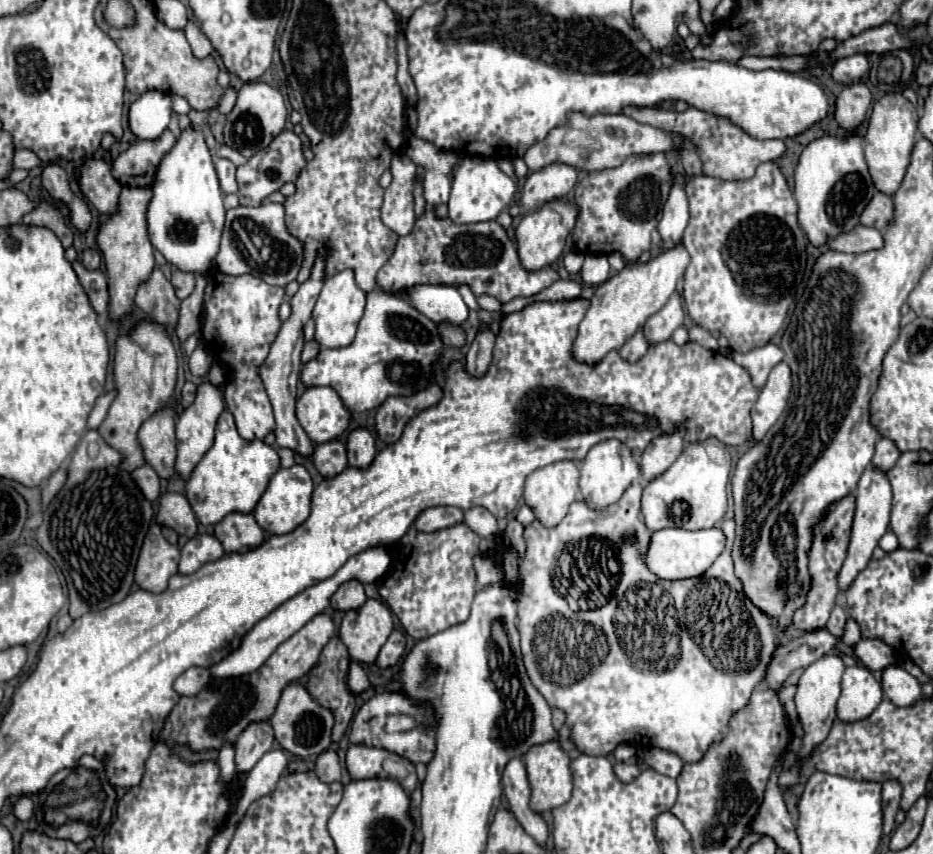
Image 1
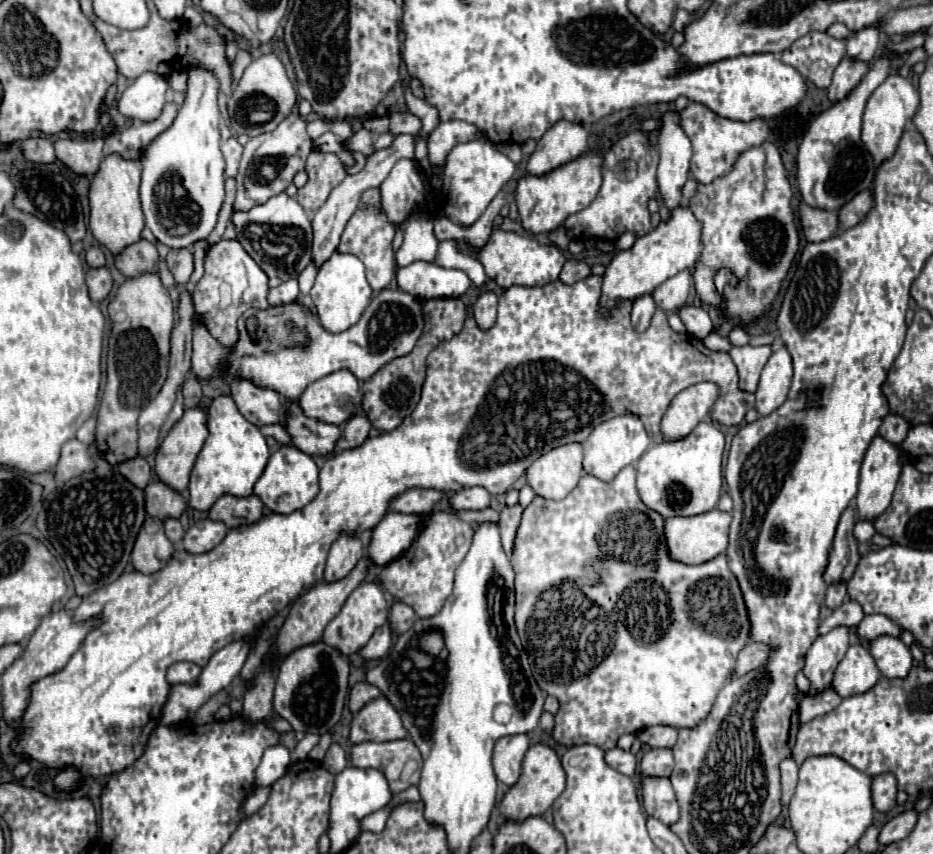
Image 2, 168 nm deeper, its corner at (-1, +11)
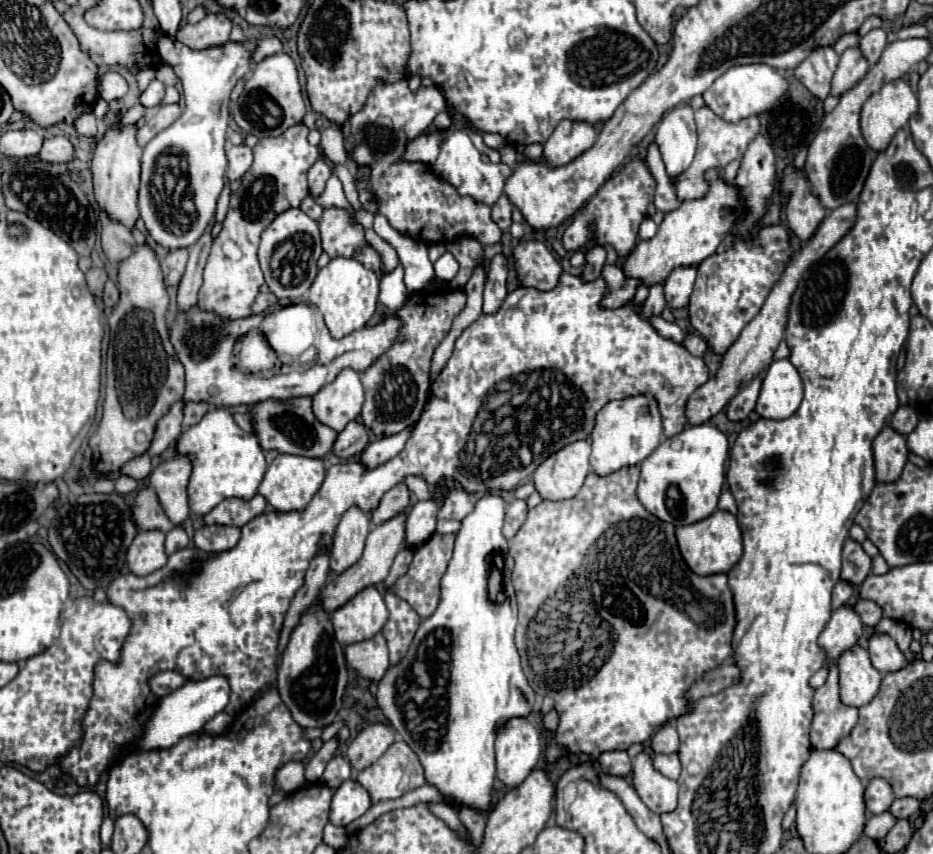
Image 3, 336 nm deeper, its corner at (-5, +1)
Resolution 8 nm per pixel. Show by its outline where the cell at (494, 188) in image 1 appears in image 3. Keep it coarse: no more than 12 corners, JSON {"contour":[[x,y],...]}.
{"contour":[[453,130],[431,170],[459,194],[493,206],[511,168],[483,162]]}

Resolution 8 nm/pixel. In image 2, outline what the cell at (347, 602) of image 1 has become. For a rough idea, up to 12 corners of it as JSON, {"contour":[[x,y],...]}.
{"contour":[[359,538],[331,546],[325,582],[343,580],[365,556]]}

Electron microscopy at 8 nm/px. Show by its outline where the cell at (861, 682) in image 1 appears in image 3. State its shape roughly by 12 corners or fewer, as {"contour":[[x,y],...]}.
{"contour":[[865,648],[839,656],[841,702],[865,706],[883,674]]}

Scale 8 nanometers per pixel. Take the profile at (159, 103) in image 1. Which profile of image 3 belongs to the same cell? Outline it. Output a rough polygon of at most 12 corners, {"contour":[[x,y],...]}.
{"contour":[[153,80],[141,94],[141,104],[151,108],[163,100],[165,86]]}

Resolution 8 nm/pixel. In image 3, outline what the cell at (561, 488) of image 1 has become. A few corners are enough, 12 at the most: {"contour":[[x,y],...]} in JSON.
{"contour":[[577,440],[533,474],[541,498],[573,498],[589,474],[591,444]]}

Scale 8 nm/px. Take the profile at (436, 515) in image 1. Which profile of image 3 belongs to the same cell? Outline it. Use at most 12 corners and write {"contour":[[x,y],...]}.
{"contour":[[405,484],[393,486],[371,512],[379,526],[411,508]]}

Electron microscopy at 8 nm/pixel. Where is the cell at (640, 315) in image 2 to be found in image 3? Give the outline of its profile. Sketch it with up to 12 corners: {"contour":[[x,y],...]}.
{"contour":[[653,284],[643,304],[643,318],[665,308],[663,284]]}

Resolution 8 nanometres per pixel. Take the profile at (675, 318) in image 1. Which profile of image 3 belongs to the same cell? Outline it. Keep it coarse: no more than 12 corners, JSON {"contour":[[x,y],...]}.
{"contour":[[679,266],[665,280],[669,308],[685,308],[695,266]]}

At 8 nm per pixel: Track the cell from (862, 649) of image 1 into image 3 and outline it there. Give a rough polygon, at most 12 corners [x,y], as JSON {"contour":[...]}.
{"contour":[[883,618],[875,632],[889,634],[901,652],[909,652],[911,628]]}

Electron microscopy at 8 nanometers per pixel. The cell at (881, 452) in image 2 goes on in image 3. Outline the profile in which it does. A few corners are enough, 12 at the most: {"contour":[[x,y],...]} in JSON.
{"contour":[[885,424],[873,440],[877,480],[893,482],[907,462],[905,436]]}

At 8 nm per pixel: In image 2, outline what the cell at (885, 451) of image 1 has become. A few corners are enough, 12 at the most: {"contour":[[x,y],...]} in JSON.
{"contour":[[887,414],[879,436],[895,446],[907,438],[909,424]]}

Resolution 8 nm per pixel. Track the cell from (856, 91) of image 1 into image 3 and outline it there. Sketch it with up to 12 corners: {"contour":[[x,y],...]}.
{"contour":[[859,46],[841,54],[831,94],[851,90],[869,70]]}

